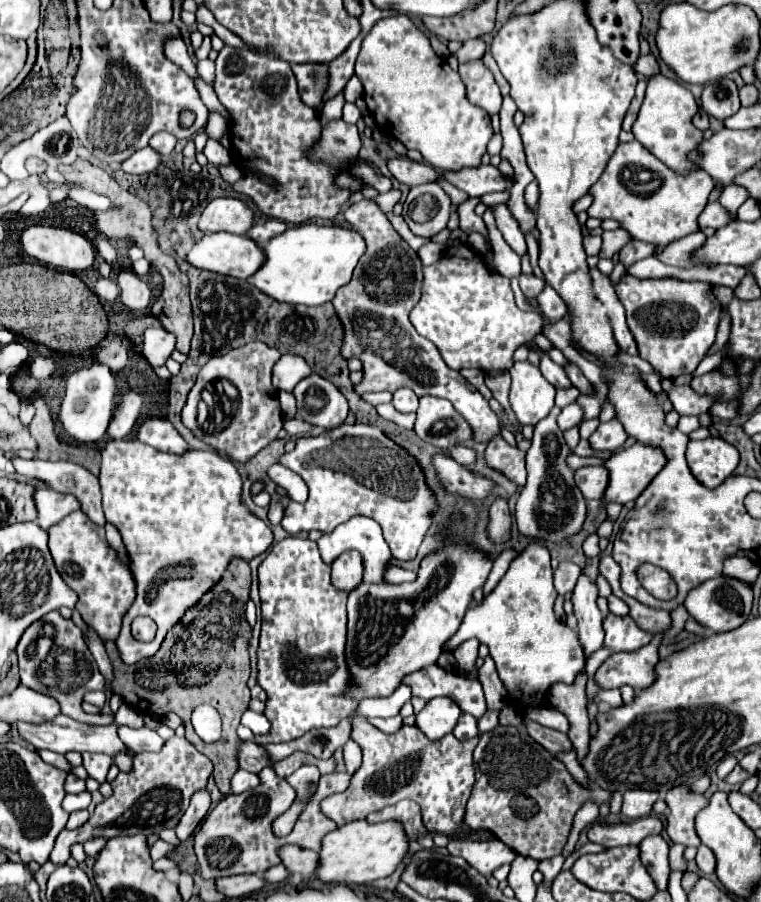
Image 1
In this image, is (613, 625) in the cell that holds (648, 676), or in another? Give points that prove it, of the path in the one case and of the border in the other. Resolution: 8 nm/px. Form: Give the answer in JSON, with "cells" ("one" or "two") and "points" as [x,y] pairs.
{"cells":"two","points":[[600,690],[593,683],[593,673],[602,665],[602,662],[607,660],[612,654],[633,652],[647,646],[652,641],[653,635]]}

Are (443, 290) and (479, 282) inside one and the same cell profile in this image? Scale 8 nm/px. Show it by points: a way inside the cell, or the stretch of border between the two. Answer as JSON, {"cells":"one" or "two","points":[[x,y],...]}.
{"cells":"one","points":[[456,282],[470,286]]}

